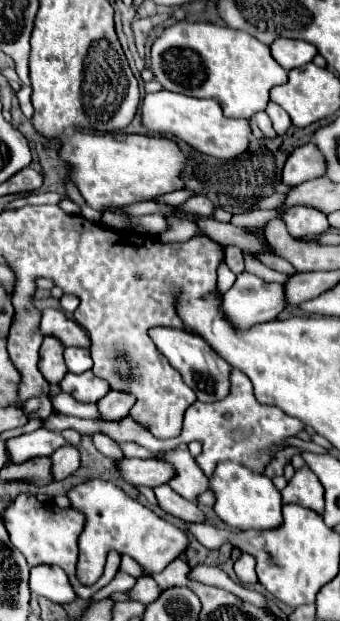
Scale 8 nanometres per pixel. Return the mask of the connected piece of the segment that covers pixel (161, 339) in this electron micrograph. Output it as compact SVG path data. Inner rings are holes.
M151 328L149 336L155 342L157 350L169 360L169 364L181 372L185 384L189 384L195 390L197 400L217 402L229 394L231 366L225 364L225 360L221 360L221 356L217 356L217 352L213 352L213 348L209 348L209 344L205 344L205 340L197 338L195 334L175 330L175 328Z

